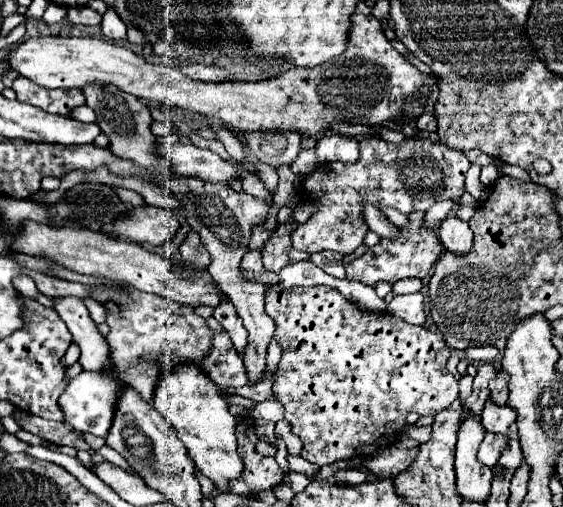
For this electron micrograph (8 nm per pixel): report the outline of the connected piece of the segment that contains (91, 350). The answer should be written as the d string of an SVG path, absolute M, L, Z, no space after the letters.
M63 296L53 300L53 310L67 324L73 334L73 342L81 348L81 366L83 370L101 370L109 362L107 340L99 334L95 322L89 318L89 312L81 298Z

